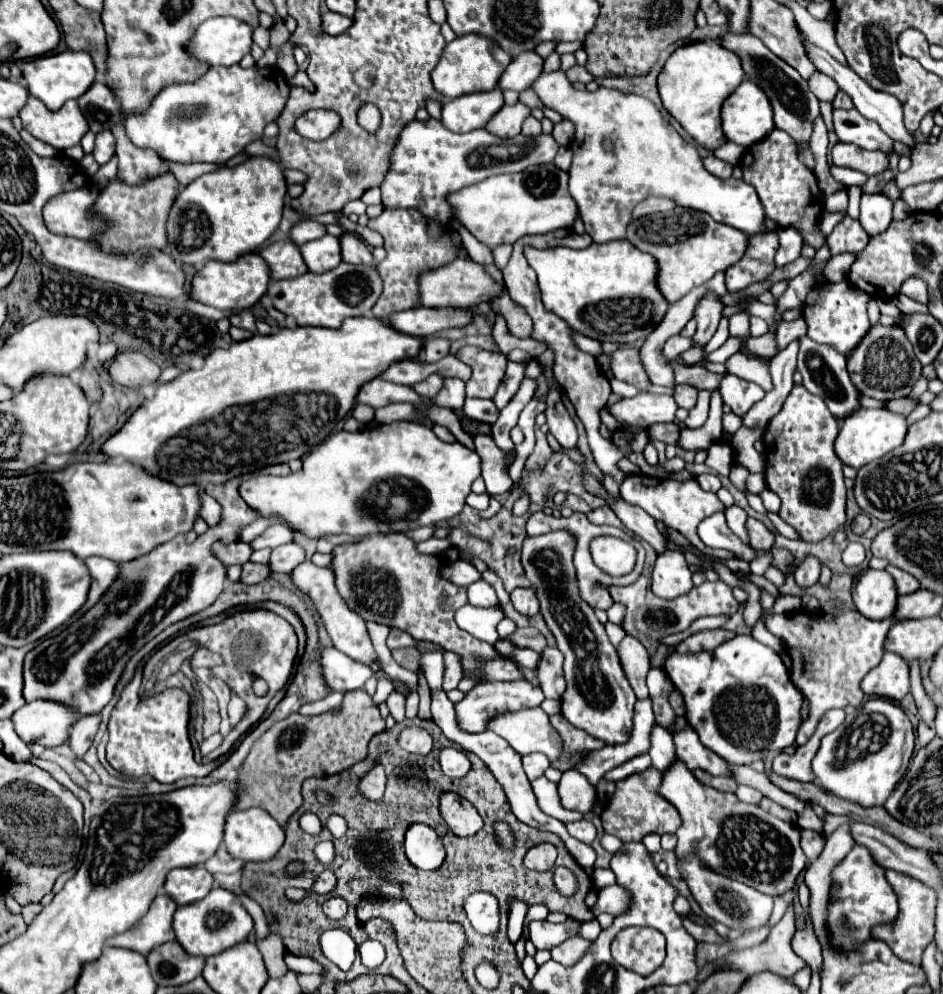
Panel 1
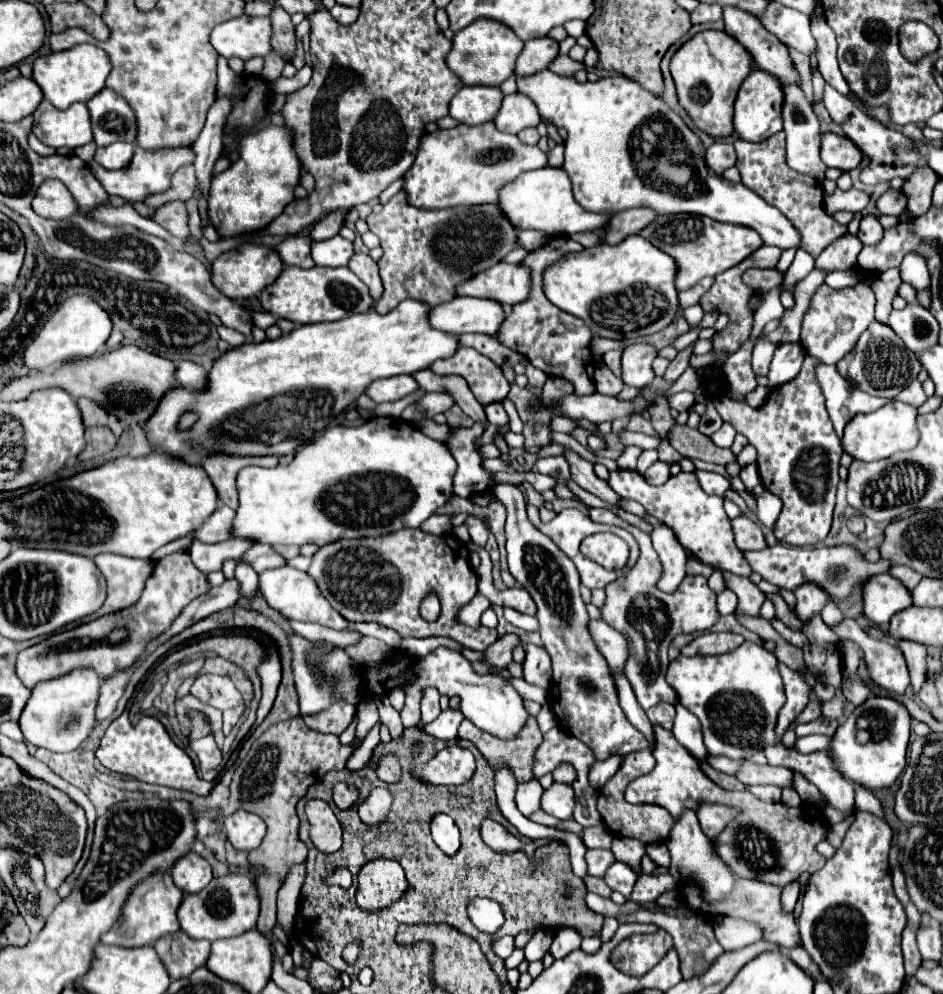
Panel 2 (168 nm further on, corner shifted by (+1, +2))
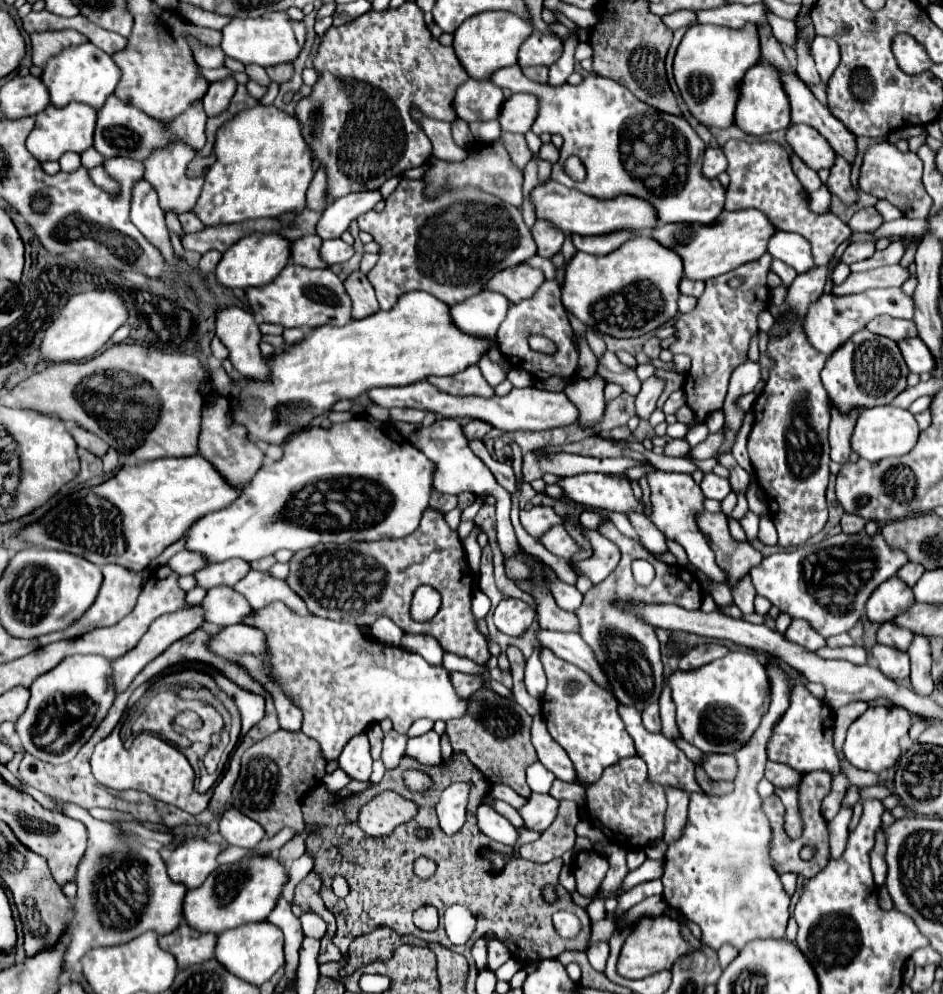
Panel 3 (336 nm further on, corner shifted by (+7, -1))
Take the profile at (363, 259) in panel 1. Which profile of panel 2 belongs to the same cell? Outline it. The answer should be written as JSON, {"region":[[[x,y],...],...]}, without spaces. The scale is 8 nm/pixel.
{"region":[[[354,253],[350,257],[348,267],[350,267],[352,273],[356,273],[370,287],[370,295],[374,297],[374,301],[378,301],[380,295],[382,295],[382,281],[380,281],[380,275],[378,275],[376,261],[366,253]]]}

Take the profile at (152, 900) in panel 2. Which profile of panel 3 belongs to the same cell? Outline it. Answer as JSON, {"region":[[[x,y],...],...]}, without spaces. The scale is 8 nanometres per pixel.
{"region":[[[62,802],[64,812],[88,828],[88,850],[76,872],[76,906],[72,936],[66,946],[64,972],[70,972],[80,958],[98,946],[116,946],[136,936],[156,930],[170,934],[182,922],[182,904],[188,888],[174,884],[166,874],[166,864],[158,850],[148,848],[136,836],[122,832],[116,824],[92,818],[85,809]]]}

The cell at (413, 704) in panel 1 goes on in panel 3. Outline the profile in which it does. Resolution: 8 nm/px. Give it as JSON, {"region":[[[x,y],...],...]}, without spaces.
{"region":[[[266,604],[266,608],[252,610],[242,624],[254,626],[266,636],[266,662],[270,664],[272,678],[284,690],[284,694],[302,710],[302,732],[308,738],[314,738],[320,744],[320,752],[326,762],[338,760],[342,748],[356,734],[366,732],[368,726],[382,722],[384,718],[392,720],[392,728],[400,734],[406,734],[414,720],[430,718],[450,720],[466,714],[468,700],[460,700],[450,684],[448,672],[442,666],[430,666],[422,656],[412,654],[400,646],[390,646],[376,642],[370,636],[364,636],[358,626],[350,622],[322,620],[318,616],[298,616],[286,604]]]}

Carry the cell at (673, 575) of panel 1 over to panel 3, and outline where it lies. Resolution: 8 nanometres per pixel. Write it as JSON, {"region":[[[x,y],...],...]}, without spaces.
{"region":[[[628,512],[626,514],[628,520],[632,522],[632,526],[636,528],[642,544],[646,546],[646,550],[650,552],[666,552],[666,538],[662,536],[662,532],[658,532],[658,528],[644,516],[638,512]]]}

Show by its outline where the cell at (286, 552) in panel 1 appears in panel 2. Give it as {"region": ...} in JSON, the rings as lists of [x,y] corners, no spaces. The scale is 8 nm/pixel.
{"region":[[[254,545],[250,553],[246,553],[242,559],[252,563],[252,567],[262,573],[264,569],[276,569],[286,565],[286,559],[270,545]]]}

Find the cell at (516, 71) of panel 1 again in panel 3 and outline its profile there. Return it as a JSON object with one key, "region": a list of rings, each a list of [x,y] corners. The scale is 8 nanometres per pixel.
{"region":[[[534,32],[518,52],[520,66],[552,66],[562,56],[562,42],[556,36]]]}

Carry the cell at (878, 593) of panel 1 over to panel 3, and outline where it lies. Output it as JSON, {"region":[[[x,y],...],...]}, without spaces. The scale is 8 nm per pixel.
{"region":[[[894,576],[894,580],[882,582],[866,602],[866,614],[872,622],[884,624],[894,620],[894,616],[906,612],[914,604],[912,588]]]}

